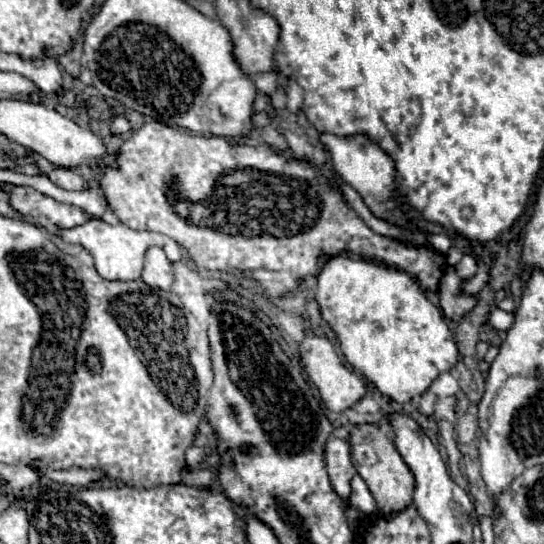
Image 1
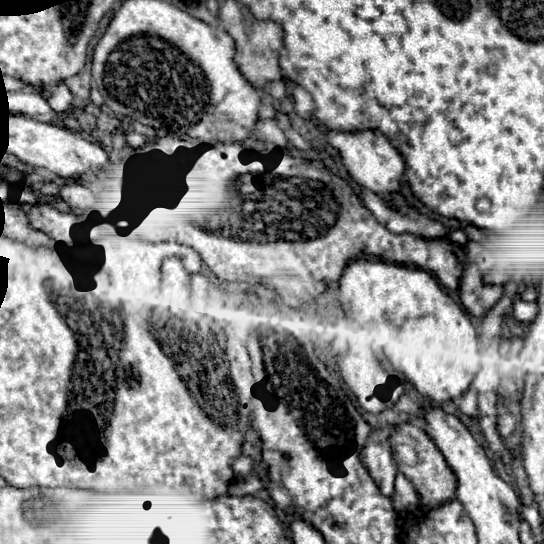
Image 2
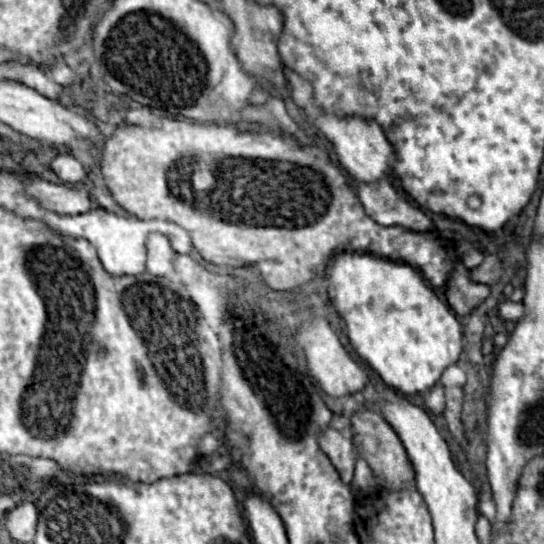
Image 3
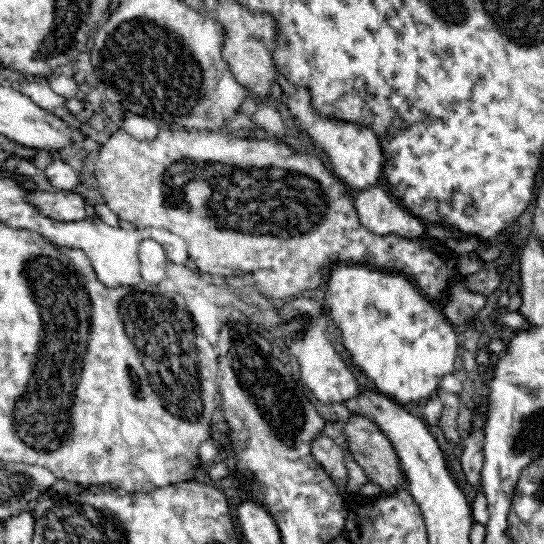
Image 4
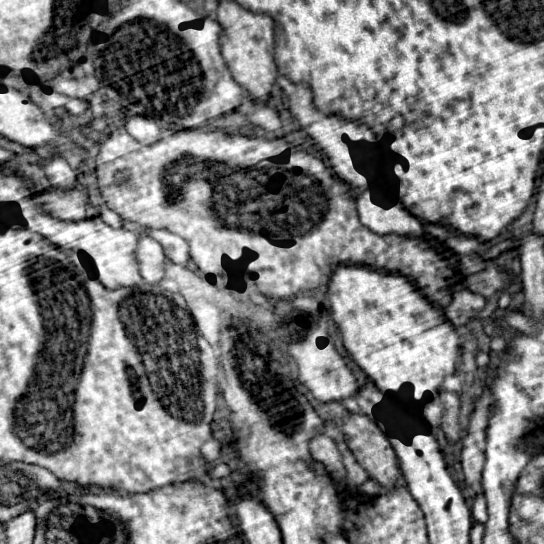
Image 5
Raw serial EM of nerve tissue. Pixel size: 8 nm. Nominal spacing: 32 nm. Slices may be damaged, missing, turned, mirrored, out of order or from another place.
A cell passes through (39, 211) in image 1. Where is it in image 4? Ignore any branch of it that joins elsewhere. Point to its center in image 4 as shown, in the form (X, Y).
(63, 207)

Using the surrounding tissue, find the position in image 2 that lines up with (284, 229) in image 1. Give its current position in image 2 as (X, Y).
(300, 233)

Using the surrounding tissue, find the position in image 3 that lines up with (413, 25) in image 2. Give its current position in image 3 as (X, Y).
(414, 19)

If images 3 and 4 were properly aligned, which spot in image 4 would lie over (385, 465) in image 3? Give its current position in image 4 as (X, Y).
(380, 474)

